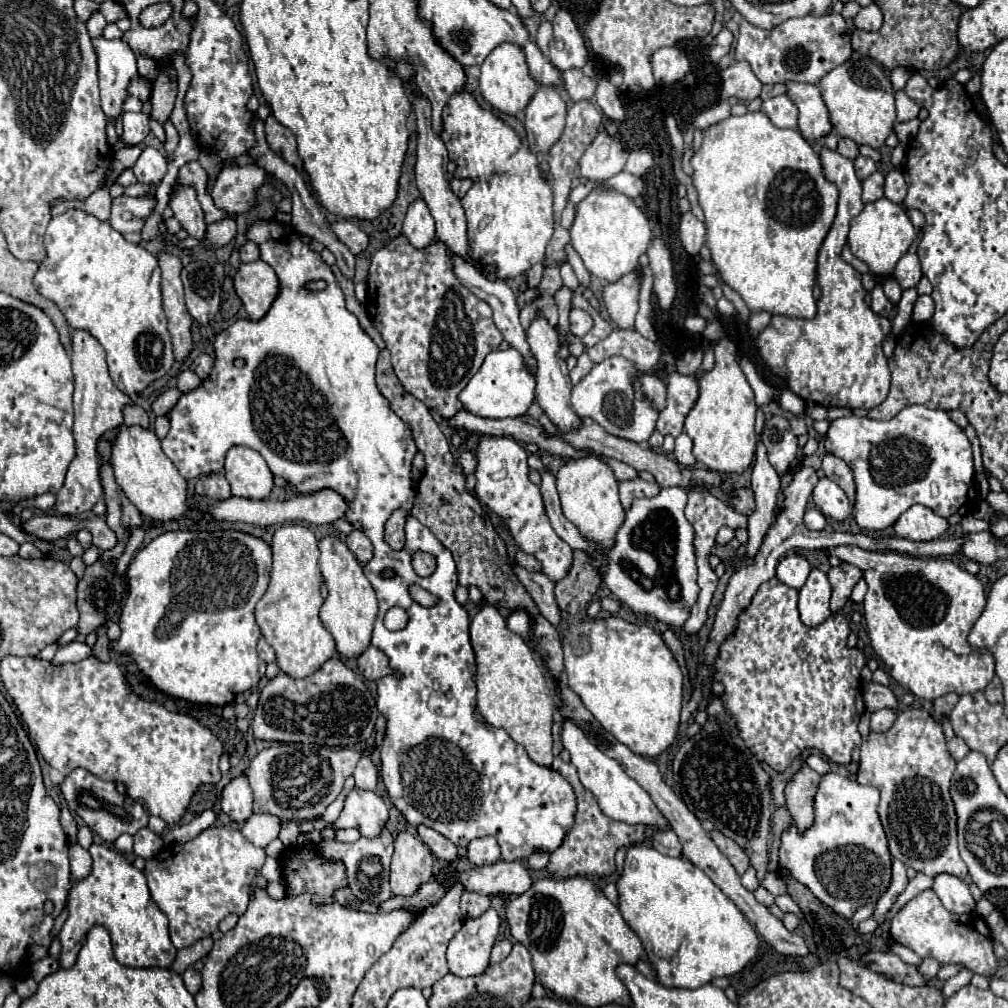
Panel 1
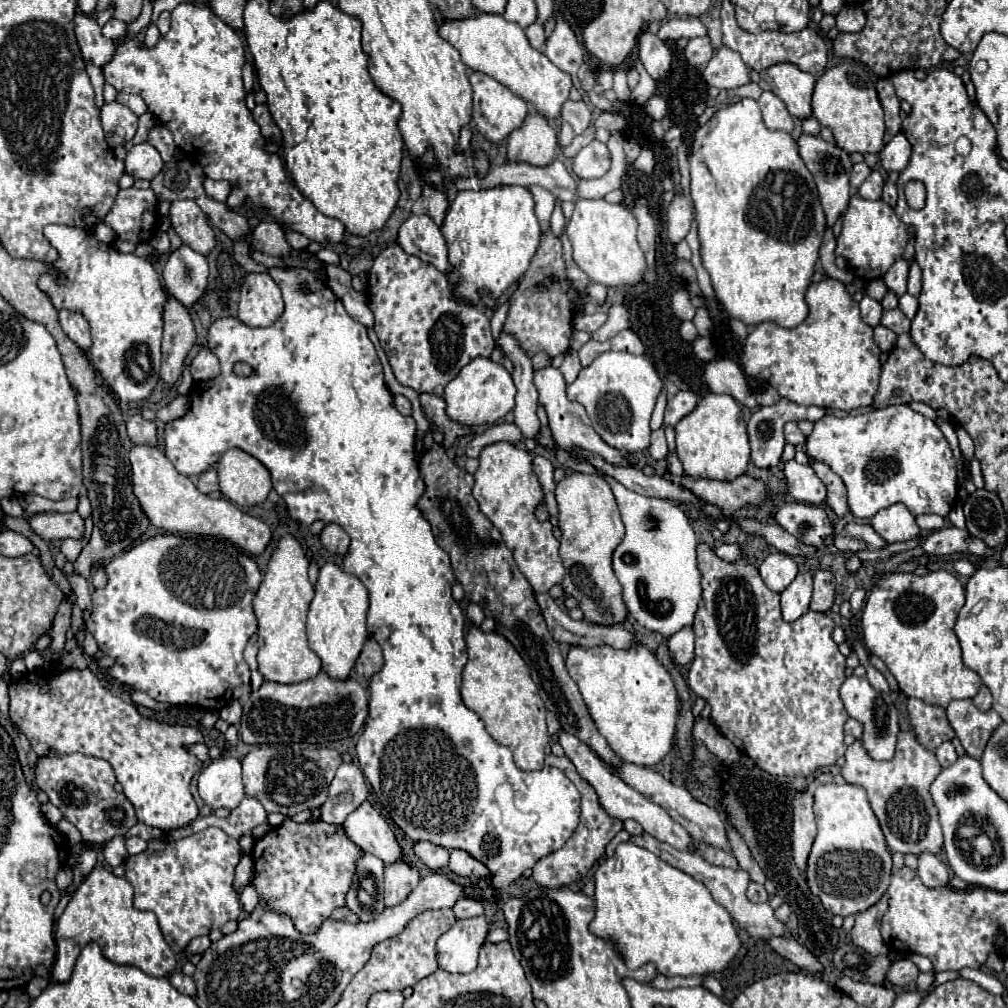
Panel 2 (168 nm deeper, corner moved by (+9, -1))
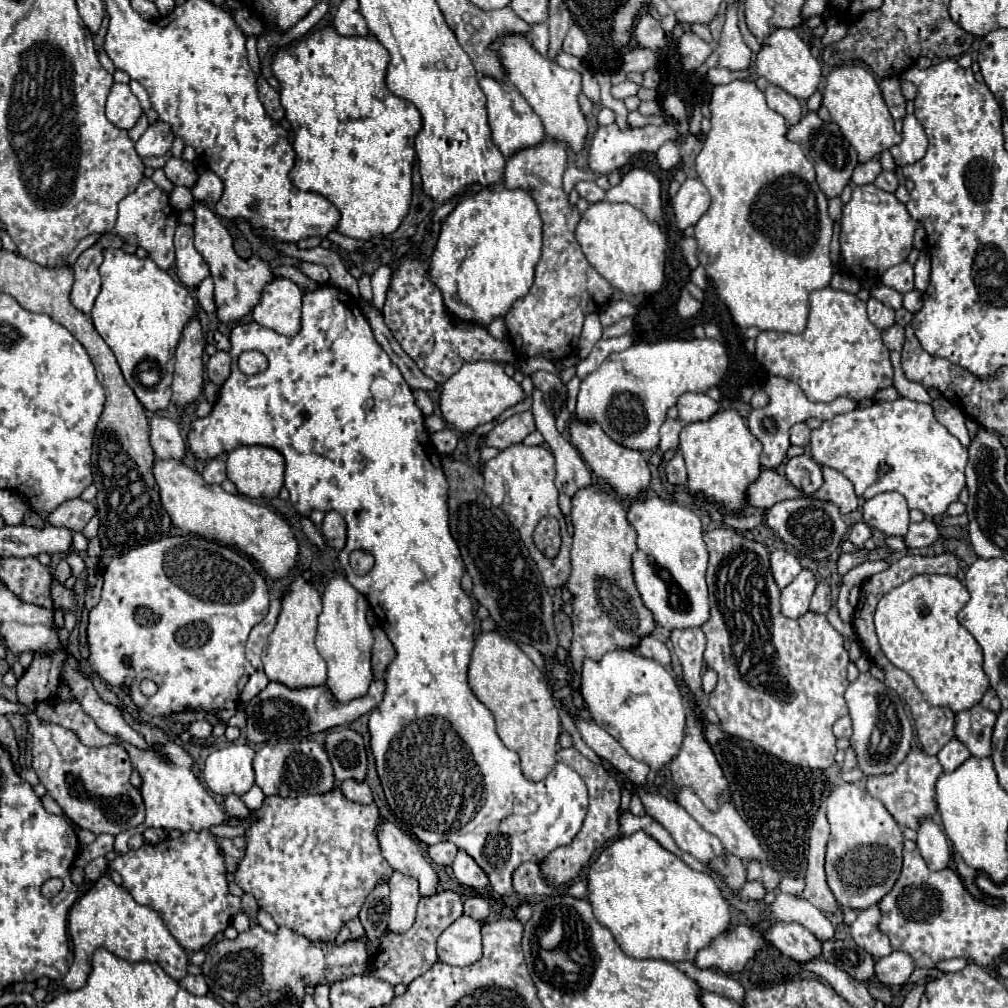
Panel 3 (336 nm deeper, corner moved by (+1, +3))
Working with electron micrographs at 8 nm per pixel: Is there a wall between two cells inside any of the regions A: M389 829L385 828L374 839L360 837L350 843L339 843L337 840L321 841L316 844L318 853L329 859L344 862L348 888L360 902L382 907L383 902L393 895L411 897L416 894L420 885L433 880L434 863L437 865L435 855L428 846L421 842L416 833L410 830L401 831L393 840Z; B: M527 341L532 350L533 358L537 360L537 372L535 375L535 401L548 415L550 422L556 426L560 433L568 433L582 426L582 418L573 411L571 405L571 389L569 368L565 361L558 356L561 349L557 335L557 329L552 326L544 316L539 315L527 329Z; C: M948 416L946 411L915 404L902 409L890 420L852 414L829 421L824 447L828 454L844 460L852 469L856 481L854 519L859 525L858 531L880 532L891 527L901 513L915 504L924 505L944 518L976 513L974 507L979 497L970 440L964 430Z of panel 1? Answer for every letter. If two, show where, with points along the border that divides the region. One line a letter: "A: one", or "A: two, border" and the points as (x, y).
A: two, border (393, 840), (393, 852), (390, 859), (388, 876), (389, 887), (393, 894)
B: one
C: one

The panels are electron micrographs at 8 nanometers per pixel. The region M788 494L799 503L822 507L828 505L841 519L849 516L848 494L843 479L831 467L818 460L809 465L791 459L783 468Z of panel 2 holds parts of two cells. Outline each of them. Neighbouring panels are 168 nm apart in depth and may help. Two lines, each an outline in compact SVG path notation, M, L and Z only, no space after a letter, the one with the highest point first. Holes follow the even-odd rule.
M791 459L785 463L782 473L787 481L788 494L795 501L819 507L826 505L827 489L810 464L798 464Z
M811 460L810 465L827 489L826 505L831 507L833 512L841 519L845 519L845 514L846 517L849 516L850 510L848 508L848 494L843 479L838 474L835 474L825 462Z

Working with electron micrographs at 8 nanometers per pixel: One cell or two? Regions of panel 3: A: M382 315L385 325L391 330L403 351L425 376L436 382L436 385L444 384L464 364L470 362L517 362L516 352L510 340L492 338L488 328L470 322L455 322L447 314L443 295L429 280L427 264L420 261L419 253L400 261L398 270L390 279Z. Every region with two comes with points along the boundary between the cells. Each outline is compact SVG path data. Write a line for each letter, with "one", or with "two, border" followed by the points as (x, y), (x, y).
A: one

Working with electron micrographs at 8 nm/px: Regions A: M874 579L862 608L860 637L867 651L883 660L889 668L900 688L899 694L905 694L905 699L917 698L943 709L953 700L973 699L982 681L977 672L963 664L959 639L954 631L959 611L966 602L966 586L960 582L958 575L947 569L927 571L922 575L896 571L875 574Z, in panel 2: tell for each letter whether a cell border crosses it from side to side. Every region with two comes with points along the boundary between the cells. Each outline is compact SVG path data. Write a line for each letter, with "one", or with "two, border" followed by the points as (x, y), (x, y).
A: one

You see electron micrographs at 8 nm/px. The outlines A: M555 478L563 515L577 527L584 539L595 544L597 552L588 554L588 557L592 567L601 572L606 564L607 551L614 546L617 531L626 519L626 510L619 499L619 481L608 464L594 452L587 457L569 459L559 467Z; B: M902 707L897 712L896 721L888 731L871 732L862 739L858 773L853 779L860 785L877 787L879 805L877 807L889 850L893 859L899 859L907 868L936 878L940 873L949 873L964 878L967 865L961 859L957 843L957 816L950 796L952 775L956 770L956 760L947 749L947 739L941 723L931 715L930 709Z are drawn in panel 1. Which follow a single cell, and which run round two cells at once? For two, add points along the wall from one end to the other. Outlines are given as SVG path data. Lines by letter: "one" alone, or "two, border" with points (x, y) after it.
A: one
B: one

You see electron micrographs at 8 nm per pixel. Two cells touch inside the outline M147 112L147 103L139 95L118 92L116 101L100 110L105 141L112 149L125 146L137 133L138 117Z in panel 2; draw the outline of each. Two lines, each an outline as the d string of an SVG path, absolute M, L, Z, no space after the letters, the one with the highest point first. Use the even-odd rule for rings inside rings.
M118 92L116 102L128 106L129 109L131 109L131 112L135 113L138 117L141 117L141 115L147 112L147 103L144 102L143 98L139 95Z
M113 101L100 110L105 141L112 149L125 146L137 133L138 116L128 106Z

